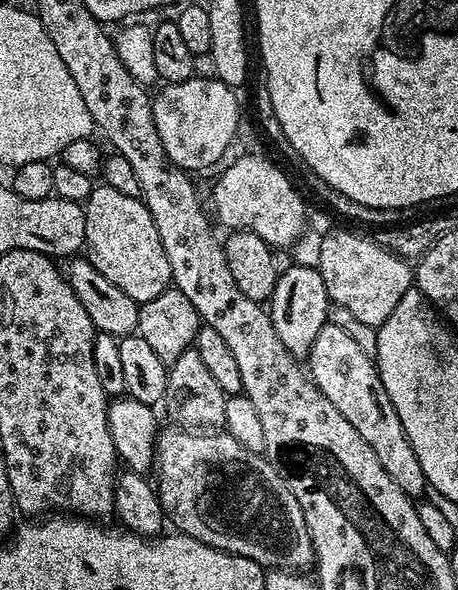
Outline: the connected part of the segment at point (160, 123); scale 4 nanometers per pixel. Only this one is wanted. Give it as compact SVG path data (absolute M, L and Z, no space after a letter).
M192 77L180 83L168 83L160 88L159 96L155 95L151 100L153 123L171 162L188 173L196 173L195 171L203 171L206 167L213 166L235 139L235 130L239 127L239 99L235 96L238 94L216 78Z

